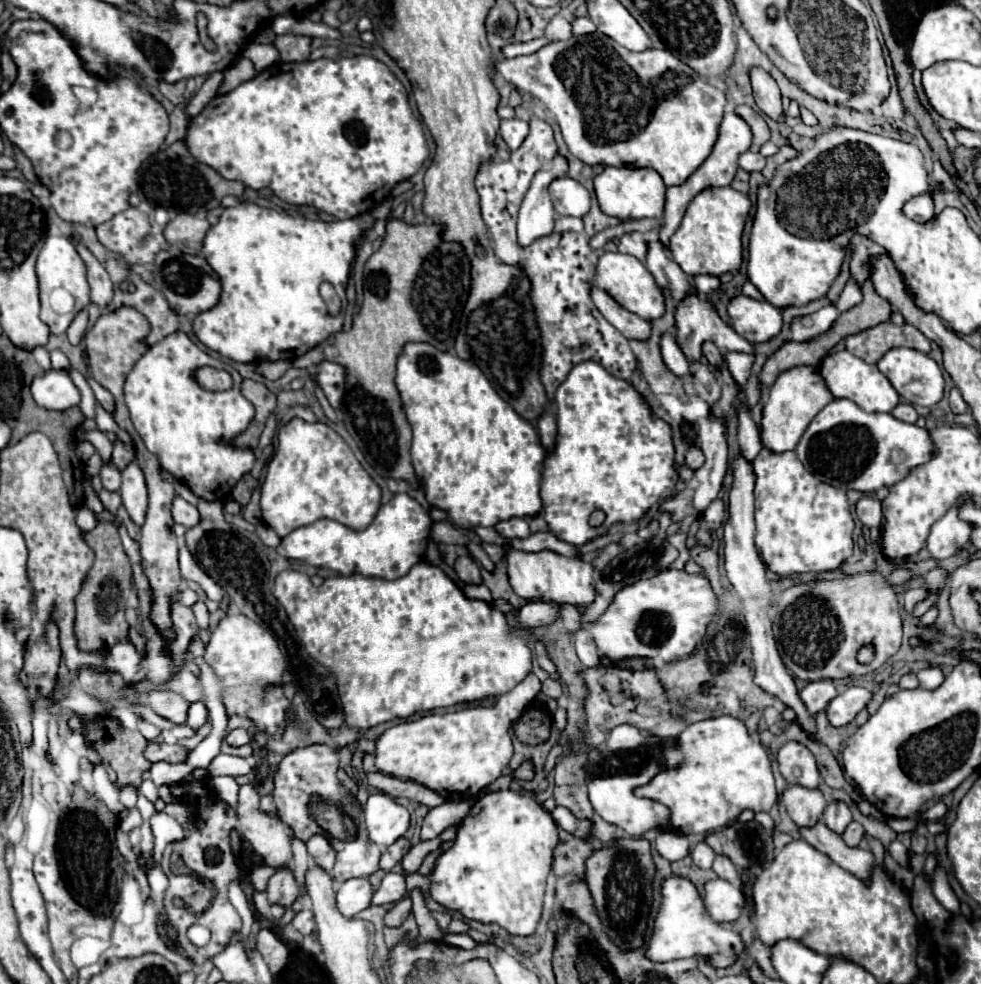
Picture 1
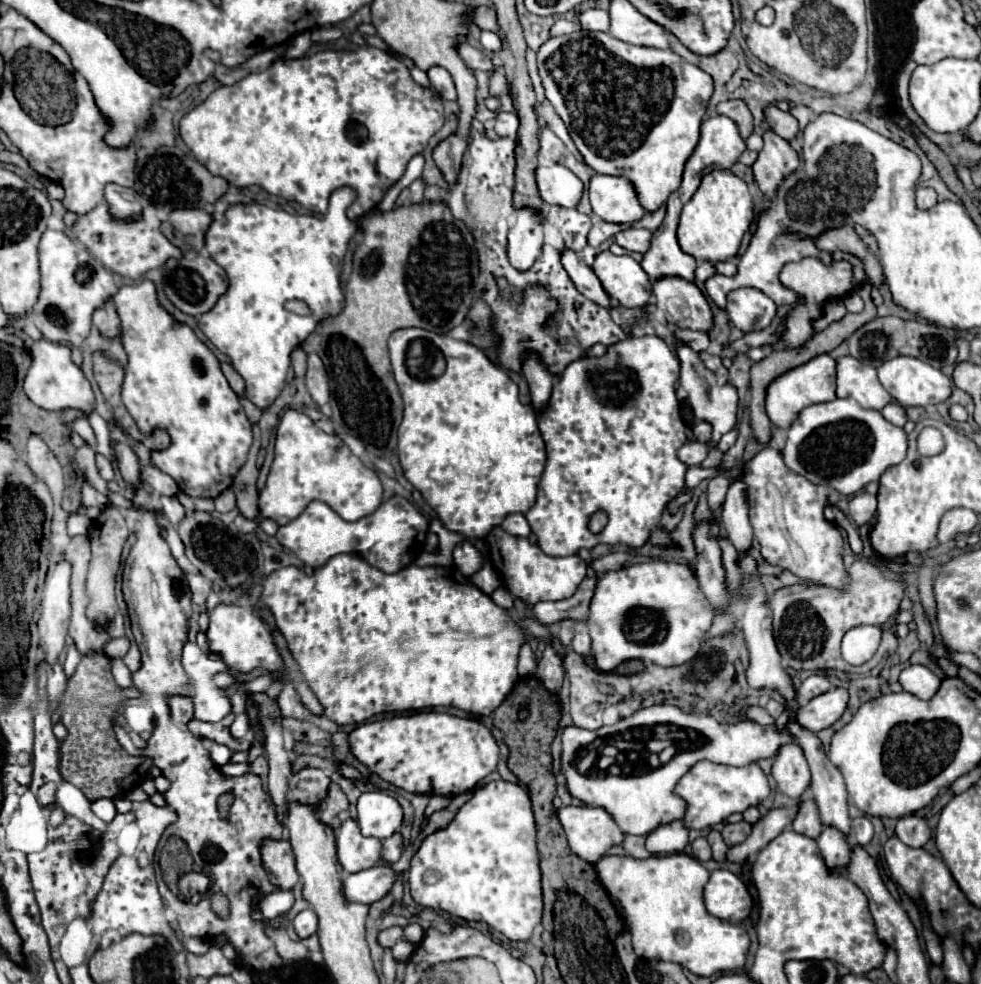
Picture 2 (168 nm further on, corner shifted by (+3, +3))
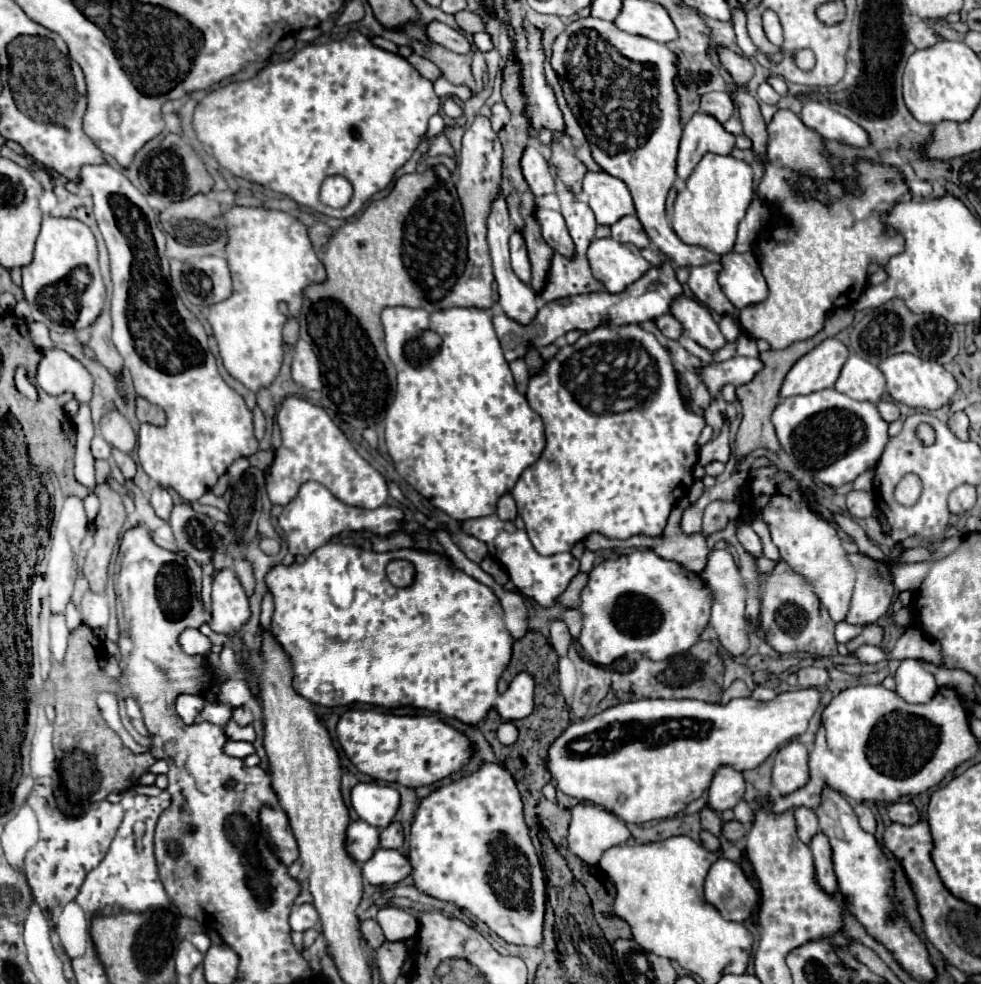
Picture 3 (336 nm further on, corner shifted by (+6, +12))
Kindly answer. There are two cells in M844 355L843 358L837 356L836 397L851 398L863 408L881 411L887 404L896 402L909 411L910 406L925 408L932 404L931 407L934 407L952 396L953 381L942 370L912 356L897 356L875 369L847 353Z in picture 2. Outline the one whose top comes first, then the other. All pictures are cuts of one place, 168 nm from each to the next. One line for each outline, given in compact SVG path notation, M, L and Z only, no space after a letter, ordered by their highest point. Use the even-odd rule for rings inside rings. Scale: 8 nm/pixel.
M847 353L844 355L843 358L840 355L837 356L836 397L851 398L859 406L877 411L881 411L887 404L893 402L892 396L879 381L877 369L874 366L867 366Z
M897 356L892 360L887 360L882 366L877 368L879 381L892 396L893 402L899 403L900 406L911 410L910 406L929 406L934 407L945 402L952 396L952 383L938 368L929 366L924 361L912 358L912 356Z

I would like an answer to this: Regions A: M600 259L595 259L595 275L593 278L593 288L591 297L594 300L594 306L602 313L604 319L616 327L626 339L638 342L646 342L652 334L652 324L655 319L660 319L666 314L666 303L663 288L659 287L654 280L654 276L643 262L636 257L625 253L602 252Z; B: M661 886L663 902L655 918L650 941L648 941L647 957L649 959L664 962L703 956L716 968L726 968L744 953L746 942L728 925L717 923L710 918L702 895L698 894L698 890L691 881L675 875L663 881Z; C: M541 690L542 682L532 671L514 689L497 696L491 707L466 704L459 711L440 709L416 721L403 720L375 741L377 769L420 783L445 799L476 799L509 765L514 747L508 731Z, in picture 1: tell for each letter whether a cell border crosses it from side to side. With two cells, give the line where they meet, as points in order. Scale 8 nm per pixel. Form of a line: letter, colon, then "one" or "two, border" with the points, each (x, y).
A: two, border (593, 286), (604, 290), (631, 312), (651, 321)
B: one
C: one

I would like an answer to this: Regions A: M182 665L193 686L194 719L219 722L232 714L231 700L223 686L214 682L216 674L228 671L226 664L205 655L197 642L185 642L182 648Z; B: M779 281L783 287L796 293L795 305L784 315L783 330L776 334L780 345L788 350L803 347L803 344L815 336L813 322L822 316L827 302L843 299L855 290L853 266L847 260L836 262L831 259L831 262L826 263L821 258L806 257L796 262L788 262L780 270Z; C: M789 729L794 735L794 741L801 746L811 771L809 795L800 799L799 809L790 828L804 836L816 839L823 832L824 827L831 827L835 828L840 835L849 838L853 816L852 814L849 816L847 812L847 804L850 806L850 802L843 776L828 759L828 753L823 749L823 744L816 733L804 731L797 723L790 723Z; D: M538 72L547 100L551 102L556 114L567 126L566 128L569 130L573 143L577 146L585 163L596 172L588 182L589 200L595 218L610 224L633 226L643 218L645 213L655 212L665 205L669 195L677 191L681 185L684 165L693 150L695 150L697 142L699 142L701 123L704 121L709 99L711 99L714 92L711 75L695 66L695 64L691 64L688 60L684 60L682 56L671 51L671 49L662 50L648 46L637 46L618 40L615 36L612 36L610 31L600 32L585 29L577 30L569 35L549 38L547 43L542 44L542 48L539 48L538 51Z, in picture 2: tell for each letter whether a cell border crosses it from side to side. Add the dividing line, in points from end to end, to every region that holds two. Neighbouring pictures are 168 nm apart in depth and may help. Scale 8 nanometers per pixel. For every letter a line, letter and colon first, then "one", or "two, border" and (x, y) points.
A: one
B: one
C: two, border (808, 795), (814, 801), (819, 821), (823, 827)
D: two, border (596, 173), (623, 176), (634, 189), (635, 197), (646, 212)

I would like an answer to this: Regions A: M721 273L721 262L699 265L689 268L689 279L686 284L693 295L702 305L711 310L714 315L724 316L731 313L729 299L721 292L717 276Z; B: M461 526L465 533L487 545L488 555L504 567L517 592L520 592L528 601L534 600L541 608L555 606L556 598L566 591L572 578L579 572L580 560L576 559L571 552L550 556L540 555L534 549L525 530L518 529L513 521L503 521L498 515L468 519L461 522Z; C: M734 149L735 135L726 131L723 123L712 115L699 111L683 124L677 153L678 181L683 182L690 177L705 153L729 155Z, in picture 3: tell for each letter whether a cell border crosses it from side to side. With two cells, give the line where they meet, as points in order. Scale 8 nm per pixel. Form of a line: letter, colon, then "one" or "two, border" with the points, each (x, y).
A: one
B: one
C: one

